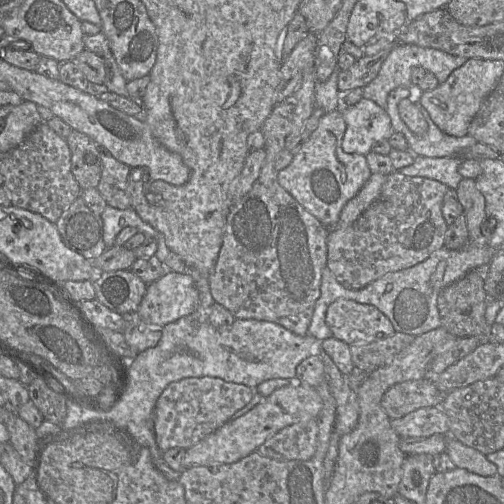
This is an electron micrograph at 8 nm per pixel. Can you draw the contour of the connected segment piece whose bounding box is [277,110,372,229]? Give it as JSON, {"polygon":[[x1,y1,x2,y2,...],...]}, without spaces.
{"polygon":[[340,110,324,113,317,128,291,163,277,173,279,184,329,229,339,220,345,204,359,192,372,174,365,155,343,151,345,130,346,122]]}

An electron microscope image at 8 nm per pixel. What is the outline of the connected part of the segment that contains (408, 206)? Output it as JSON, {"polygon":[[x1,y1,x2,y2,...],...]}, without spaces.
{"polygon":[[394,171,393,173,389,174,382,186,379,197,366,209,365,212,363,212,346,228,329,230,327,235,327,267,332,271,336,280,347,289,361,289,387,273,410,268,424,261,432,252,442,248,445,244,445,233,448,227,445,219,443,218,442,204,444,196,448,190,449,188,445,184,434,179,425,177,411,177,401,174,399,171]]}

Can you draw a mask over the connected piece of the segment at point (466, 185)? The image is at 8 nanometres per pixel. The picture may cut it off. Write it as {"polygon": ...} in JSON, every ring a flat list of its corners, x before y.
{"polygon":[[463,178,457,189,455,197,463,207,466,217,470,240,481,235,481,226,486,220,485,198,476,186,476,180]]}

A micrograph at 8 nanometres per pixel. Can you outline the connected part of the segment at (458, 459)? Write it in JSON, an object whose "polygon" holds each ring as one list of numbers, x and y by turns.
{"polygon":[[450,434,447,435,445,452,458,468,466,469,480,476,497,475,497,466,490,462,486,455,464,445]]}

